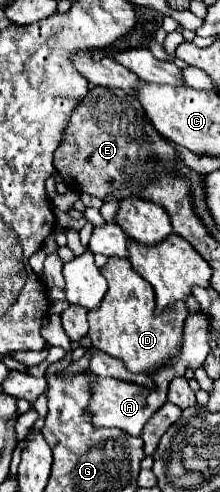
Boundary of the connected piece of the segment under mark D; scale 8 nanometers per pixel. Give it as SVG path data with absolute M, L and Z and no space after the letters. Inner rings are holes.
M108 259L102 267L102 275L108 281L108 291L100 307L88 311L90 331L88 337L92 345L120 361L132 373L154 375L168 363L180 357L182 329L188 317L186 303L176 303L160 315L154 315L154 291L148 281L144 281L126 259Z

